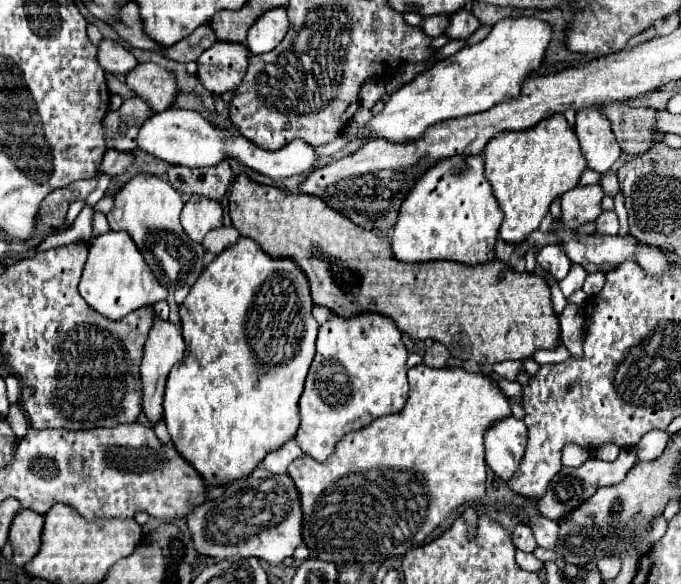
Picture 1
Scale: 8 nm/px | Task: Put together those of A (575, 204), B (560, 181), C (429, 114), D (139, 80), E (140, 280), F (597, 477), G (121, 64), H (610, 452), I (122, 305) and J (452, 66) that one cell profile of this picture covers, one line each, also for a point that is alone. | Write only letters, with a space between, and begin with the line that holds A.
A
B
C J
D
E I
F
G
H

